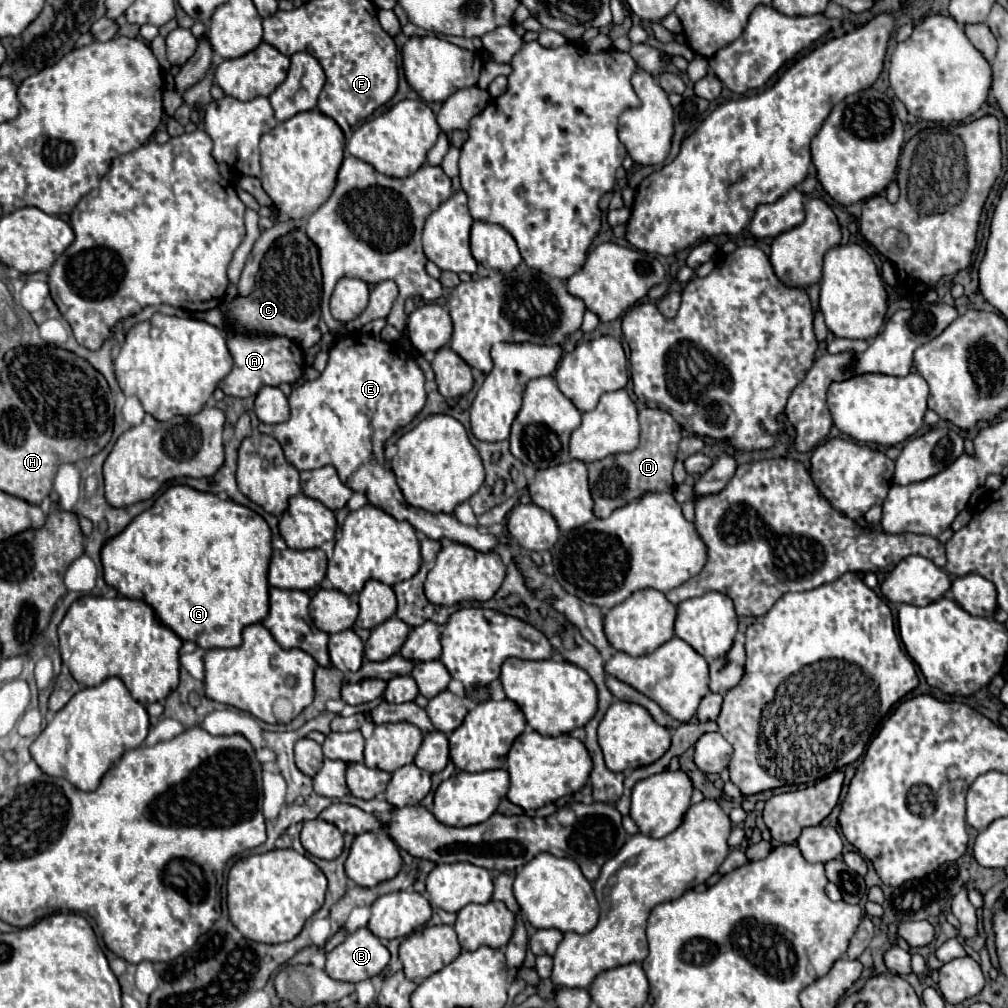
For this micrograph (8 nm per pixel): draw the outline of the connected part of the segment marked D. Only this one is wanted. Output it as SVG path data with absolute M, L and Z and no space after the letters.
M640 409L640 445L630 453L616 453L588 465L590 493L594 499L594 515L608 517L614 509L632 503L648 491L674 491L672 467L676 461L678 443L682 439L682 429L678 421L662 409Z

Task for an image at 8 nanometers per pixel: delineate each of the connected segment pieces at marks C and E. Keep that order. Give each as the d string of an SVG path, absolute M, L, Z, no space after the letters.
M296 229L294 233L288 233L286 237L280 237L264 255L264 261L260 265L260 271L256 275L256 287L246 297L234 297L232 301L224 301L220 307L196 313L200 321L206 321L224 333L236 333L236 335L258 335L258 337L288 337L296 343L302 343L304 349L316 345L320 341L322 333L318 329L320 321L320 299L322 299L322 275L318 265L318 251L314 243L306 237L304 229Z
M346 333L338 337L336 345L328 351L328 365L320 373L318 379L306 381L298 389L294 389L288 397L290 403L290 419L280 425L260 425L258 431L274 437L282 449L284 457L290 465L294 465L298 471L306 469L318 469L324 465L332 465L340 481L350 487L356 493L366 495L368 503L386 511L388 515L396 517L398 521L408 521L416 531L422 531L430 539L452 539L462 545L470 545L476 551L492 551L496 549L498 539L494 535L480 535L476 527L466 527L458 523L446 513L424 513L424 509L412 507L404 501L394 471L388 467L388 459L384 455L384 443L404 425L408 425L426 405L426 391L424 391L424 371L418 367L414 357L398 343L388 343L374 339L366 333Z

